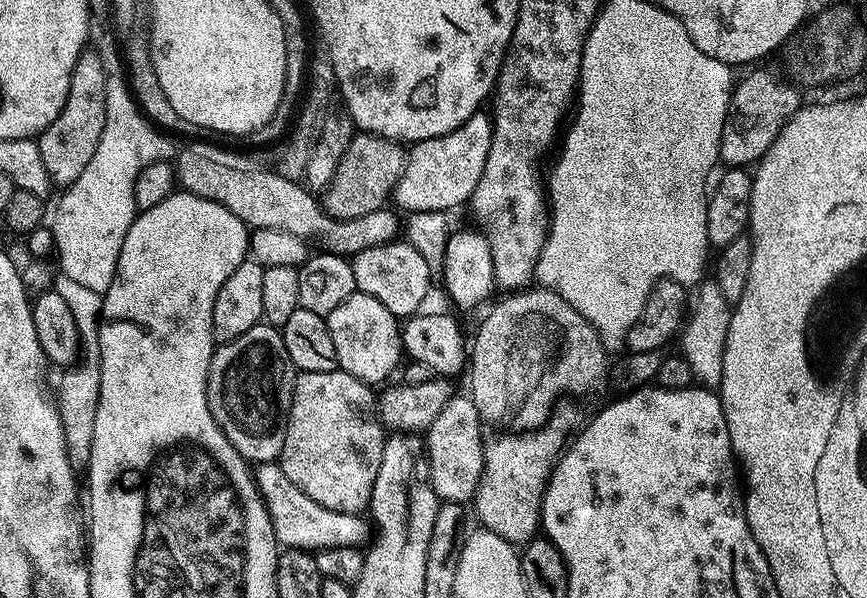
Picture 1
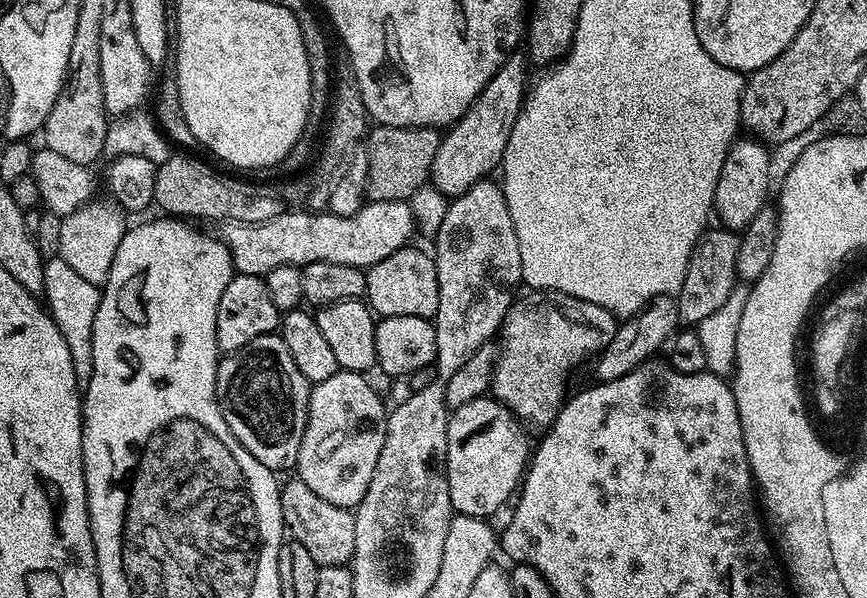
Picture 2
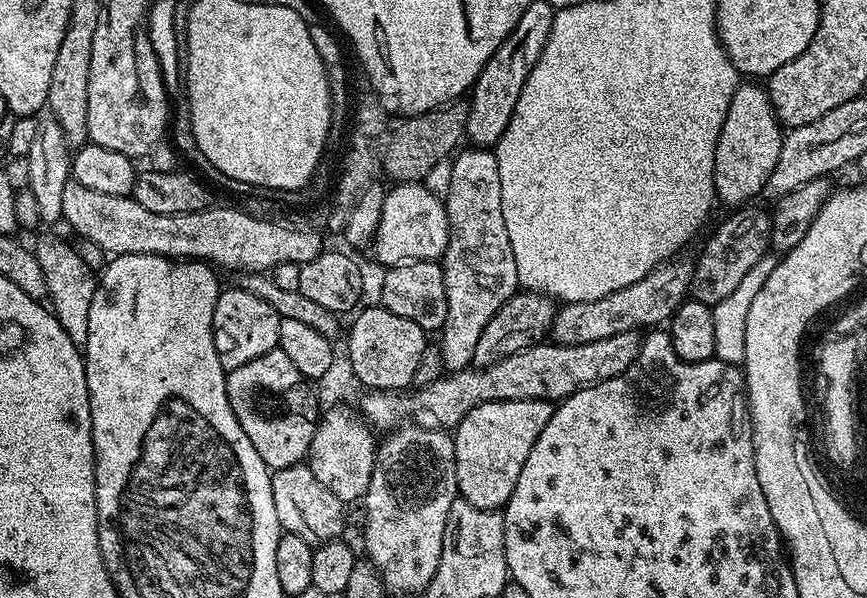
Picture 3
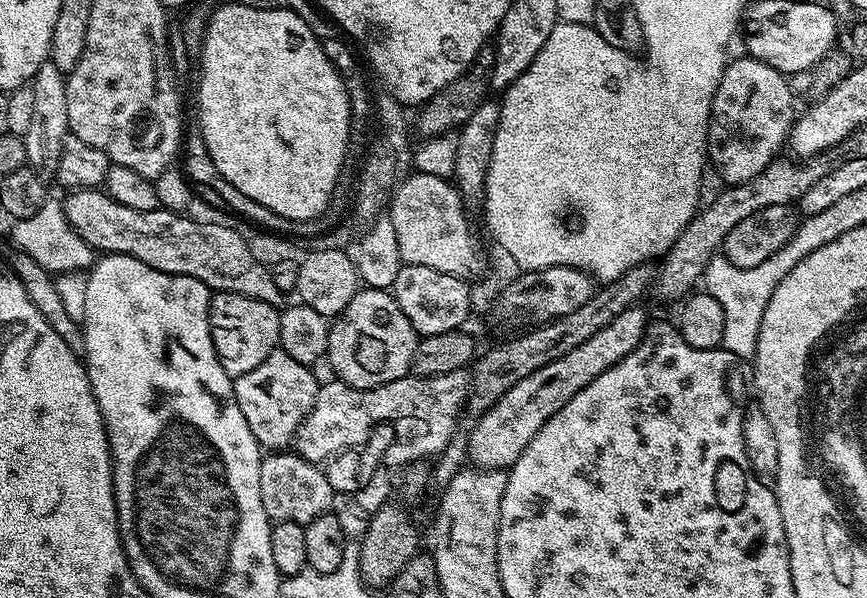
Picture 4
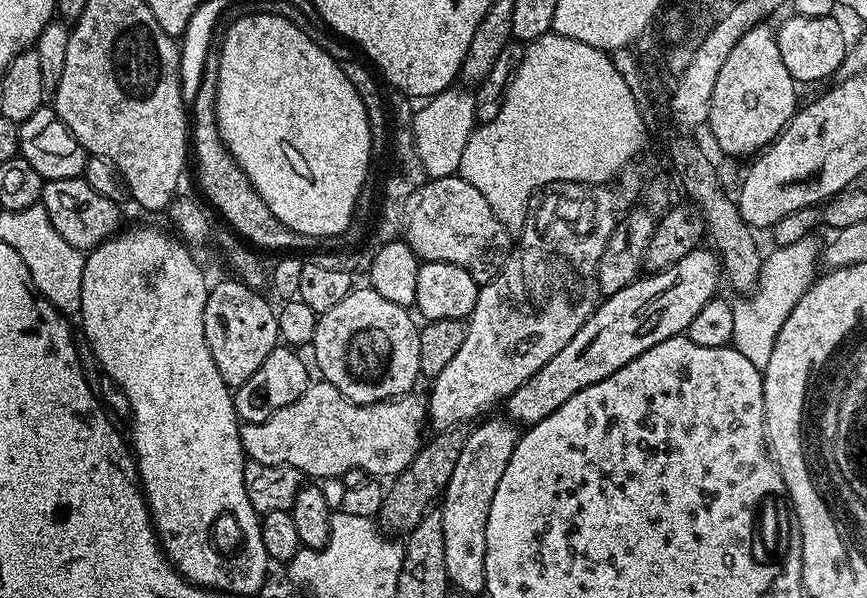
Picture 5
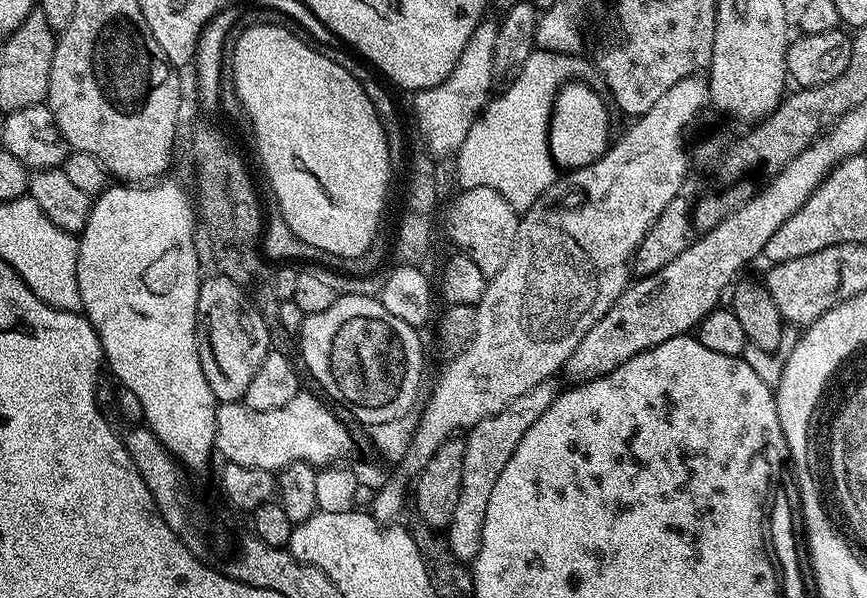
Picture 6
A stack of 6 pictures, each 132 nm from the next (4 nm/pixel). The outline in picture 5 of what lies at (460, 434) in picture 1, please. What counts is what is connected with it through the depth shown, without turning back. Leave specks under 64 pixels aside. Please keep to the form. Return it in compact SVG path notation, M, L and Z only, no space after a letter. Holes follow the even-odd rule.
M695 248L686 258L674 262L674 266L641 275L630 286L618 290L618 294L603 297L578 334L574 334L538 374L522 382L522 386L508 396L507 419L520 426L542 422L542 418L554 414L562 402L574 398L578 390L602 382L602 378L610 378L614 370L626 366L626 362L638 358L638 354L650 350L650 346L687 333L690 321L717 295L716 283L722 280L717 253L707 252L706 248Z

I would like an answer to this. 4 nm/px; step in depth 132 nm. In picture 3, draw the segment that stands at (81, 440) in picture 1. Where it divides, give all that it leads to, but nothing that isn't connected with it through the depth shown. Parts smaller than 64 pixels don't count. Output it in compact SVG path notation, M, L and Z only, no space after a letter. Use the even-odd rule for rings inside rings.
M40 236L34 245L34 251L42 274L45 275L48 287L47 301L50 311L57 322L66 330L70 342L82 346L88 337L90 326L90 302L94 302L94 294L98 283L97 273L79 256L77 249L60 236Z

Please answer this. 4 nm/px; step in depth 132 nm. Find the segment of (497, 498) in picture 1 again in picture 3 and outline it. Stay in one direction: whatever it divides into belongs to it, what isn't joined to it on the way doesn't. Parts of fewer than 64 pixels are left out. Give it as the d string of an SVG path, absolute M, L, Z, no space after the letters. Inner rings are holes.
M688 254L673 256L672 259L659 264L653 272L646 274L646 278L622 290L614 290L614 294L606 294L606 298L557 307L550 331L551 339L557 344L585 344L623 332L652 330L671 321L672 315L678 310L678 306L684 303L692 287L696 261L691 255L684 255Z

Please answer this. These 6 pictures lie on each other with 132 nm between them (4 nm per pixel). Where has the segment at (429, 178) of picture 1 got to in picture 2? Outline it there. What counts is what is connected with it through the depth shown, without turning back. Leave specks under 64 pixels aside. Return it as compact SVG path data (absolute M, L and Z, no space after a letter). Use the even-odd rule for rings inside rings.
M527 55L508 56L494 78L486 82L482 94L478 94L478 98L474 98L464 115L443 133L438 154L434 154L430 183L442 190L444 196L460 196L478 181L491 177L495 168L497 171L501 167L510 130L524 107L526 85L529 83L528 68L530 69L530 60Z

